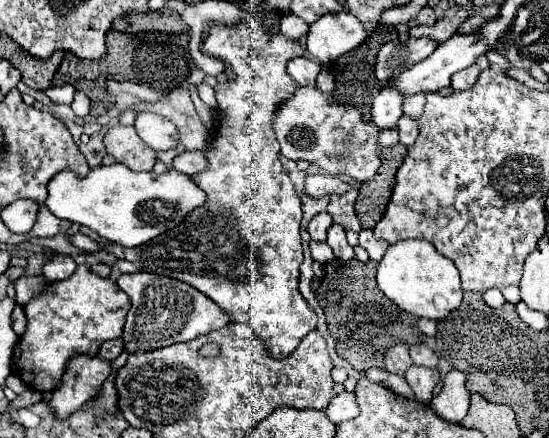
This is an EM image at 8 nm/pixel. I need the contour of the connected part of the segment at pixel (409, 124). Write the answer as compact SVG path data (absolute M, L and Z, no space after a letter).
M403 115L397 125L399 125L399 143L405 145L405 147L411 147L415 143L417 133L419 133L417 121L413 121L413 119L409 119L409 117Z

